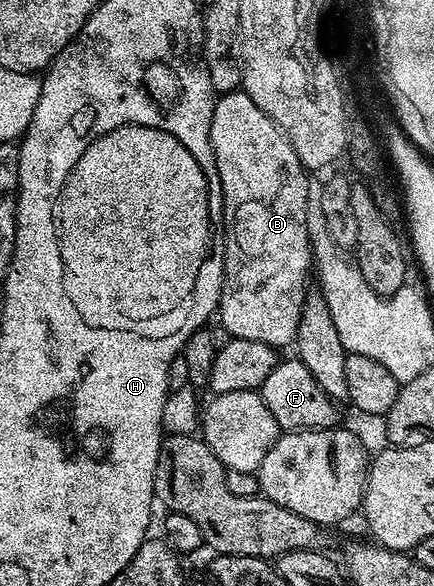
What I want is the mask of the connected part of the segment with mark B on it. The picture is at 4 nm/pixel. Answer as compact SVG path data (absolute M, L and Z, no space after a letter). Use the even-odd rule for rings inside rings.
M242 91L222 94L216 100L211 120L213 155L221 175L223 225L227 228L227 246L221 249L225 263L225 283L217 321L232 337L257 343L290 346L301 323L301 311L309 292L307 272L313 269L311 240L307 234L307 196L313 192L307 186L308 170L299 161L297 151L289 143L273 118L265 115L253 99Z

